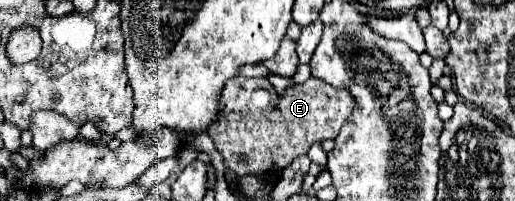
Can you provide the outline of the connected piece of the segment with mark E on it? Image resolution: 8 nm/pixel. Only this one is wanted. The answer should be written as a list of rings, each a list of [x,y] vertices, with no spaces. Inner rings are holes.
[[[236,76],[222,92],[222,114],[218,122],[210,126],[208,134],[228,168],[238,176],[262,174],[268,168],[286,168],[296,156],[306,154],[314,142],[336,138],[354,106],[356,100],[350,92],[338,90],[316,78],[308,78],[304,84],[296,84],[278,94],[264,78]],[[262,94],[266,94],[264,100],[268,104],[270,100],[274,102],[272,108],[258,106],[258,102],[262,102]]]

